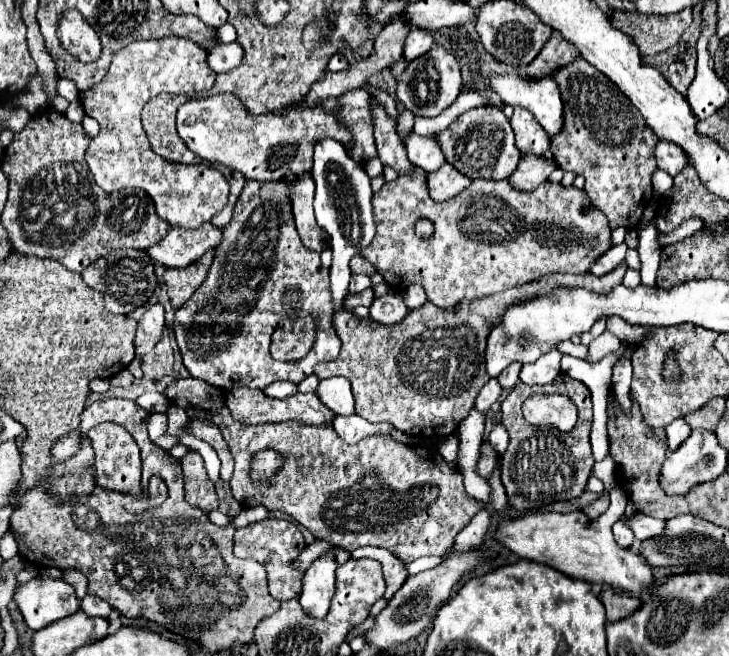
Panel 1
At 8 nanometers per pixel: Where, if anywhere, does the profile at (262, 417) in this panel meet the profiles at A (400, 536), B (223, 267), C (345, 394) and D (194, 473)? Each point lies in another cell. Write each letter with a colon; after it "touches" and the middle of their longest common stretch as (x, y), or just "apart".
A: touches (270, 422)
B: touches (246, 386)
C: touches (324, 405)
D: apart

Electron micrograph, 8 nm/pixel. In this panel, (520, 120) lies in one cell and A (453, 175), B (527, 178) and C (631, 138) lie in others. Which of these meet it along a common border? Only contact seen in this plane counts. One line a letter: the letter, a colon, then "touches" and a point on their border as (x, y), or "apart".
A: apart
B: touches (536, 156)
C: touches (550, 148)

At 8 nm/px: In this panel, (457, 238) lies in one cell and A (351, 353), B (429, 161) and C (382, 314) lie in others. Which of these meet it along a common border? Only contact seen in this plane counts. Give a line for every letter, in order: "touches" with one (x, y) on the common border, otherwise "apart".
A: touches (505, 290)
B: touches (421, 169)
C: touches (395, 290)

